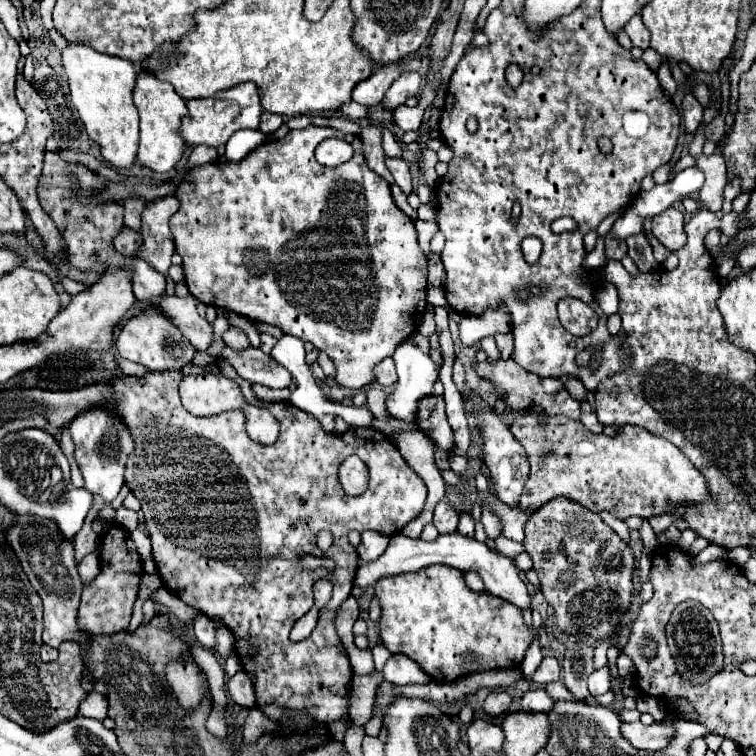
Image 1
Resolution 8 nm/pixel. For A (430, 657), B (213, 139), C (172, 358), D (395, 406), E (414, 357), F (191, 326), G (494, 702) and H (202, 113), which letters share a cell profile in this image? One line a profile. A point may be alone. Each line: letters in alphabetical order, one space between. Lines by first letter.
A
B H
C
D E
F
G

